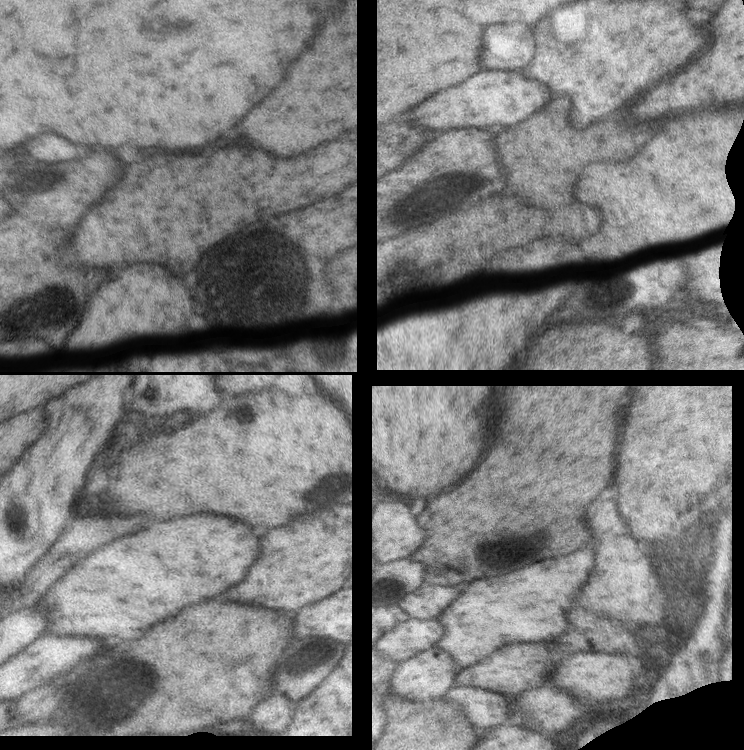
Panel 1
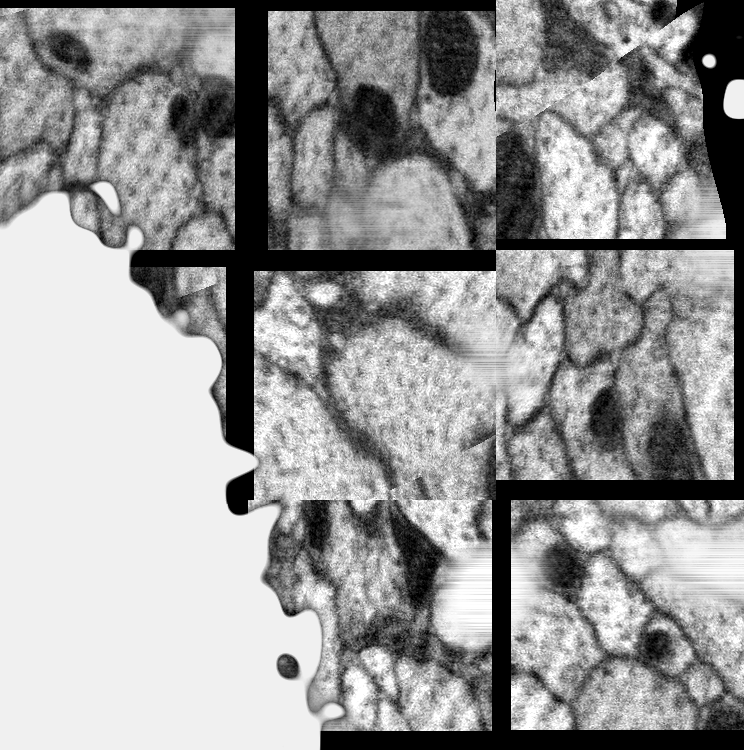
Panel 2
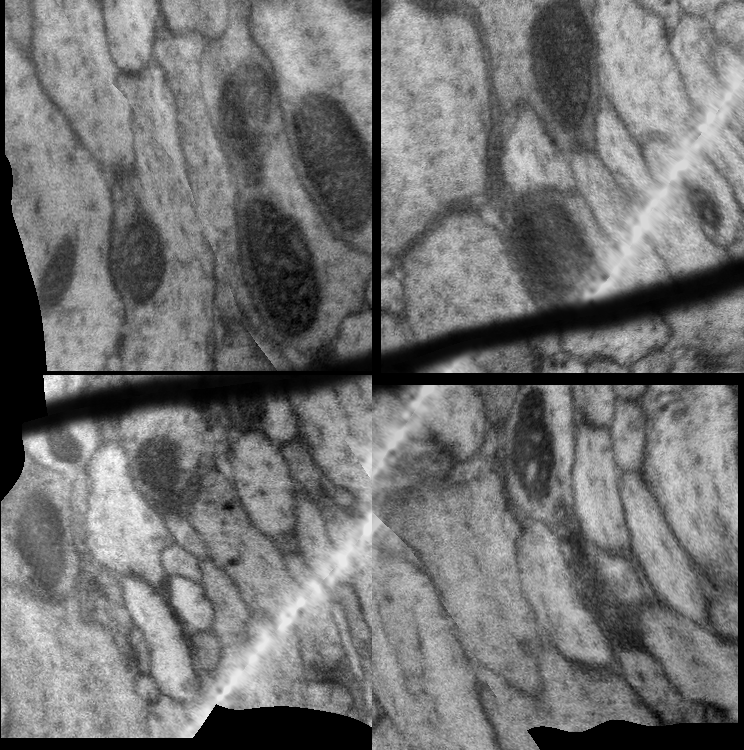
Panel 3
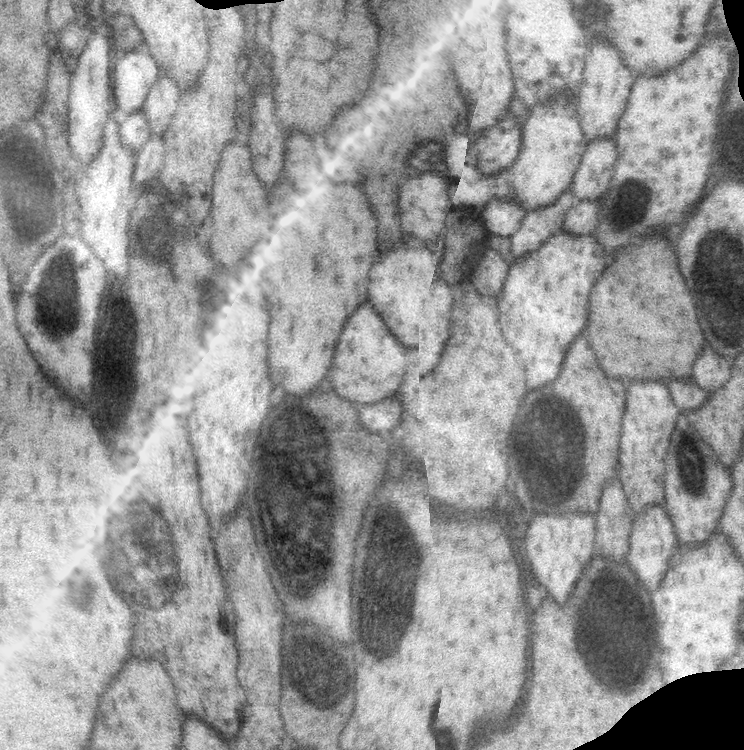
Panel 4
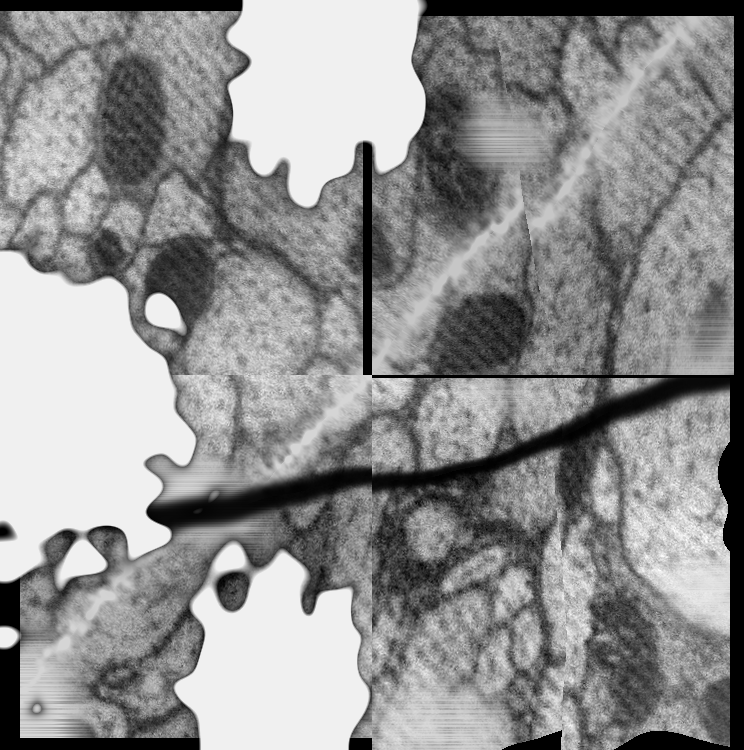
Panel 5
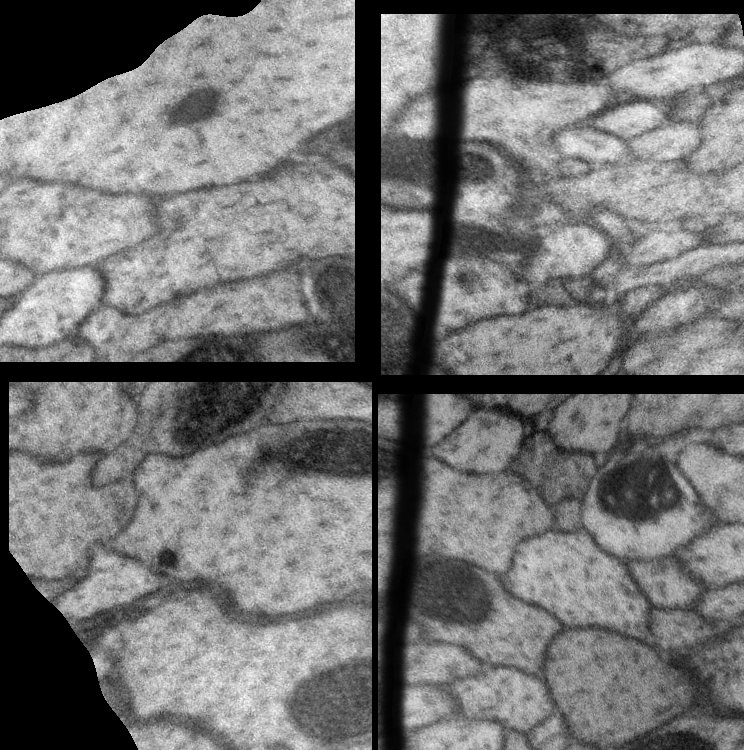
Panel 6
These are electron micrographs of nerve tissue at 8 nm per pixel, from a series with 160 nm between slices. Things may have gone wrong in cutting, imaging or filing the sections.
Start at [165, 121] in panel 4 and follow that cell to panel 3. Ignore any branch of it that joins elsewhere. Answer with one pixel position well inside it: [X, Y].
[222, 591]

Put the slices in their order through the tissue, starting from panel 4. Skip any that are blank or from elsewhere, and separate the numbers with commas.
4, 3, 6, 5, 2, 1

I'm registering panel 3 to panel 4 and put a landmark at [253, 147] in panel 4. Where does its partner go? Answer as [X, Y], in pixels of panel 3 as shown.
[280, 502]

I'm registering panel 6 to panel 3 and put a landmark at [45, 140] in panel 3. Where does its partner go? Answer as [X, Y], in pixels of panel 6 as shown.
[56, 172]

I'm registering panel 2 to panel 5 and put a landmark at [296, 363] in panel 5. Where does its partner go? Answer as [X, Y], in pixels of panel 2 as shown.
[111, 167]

